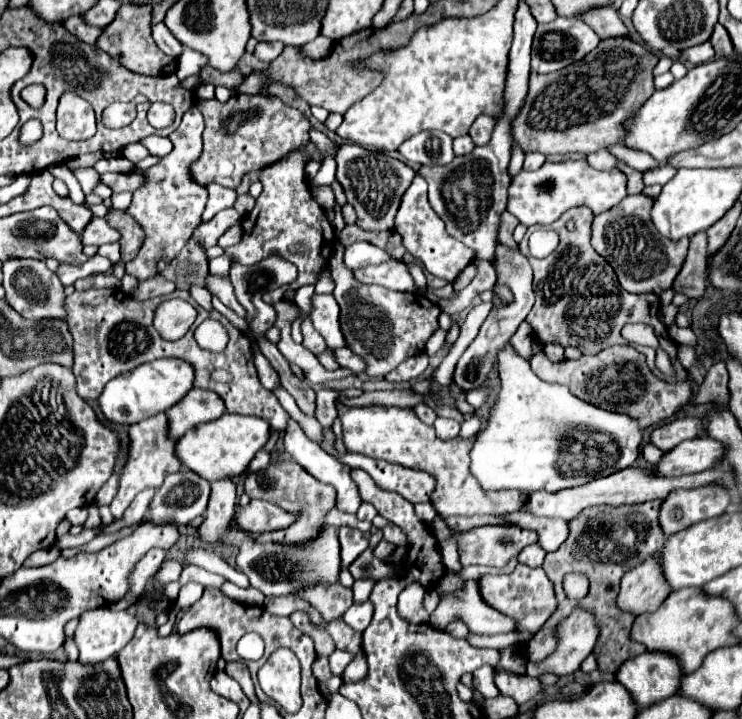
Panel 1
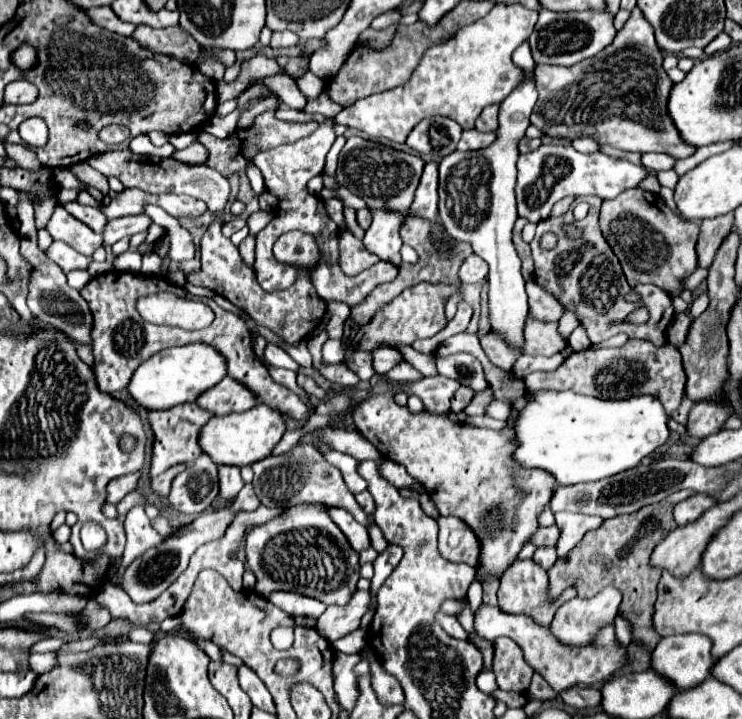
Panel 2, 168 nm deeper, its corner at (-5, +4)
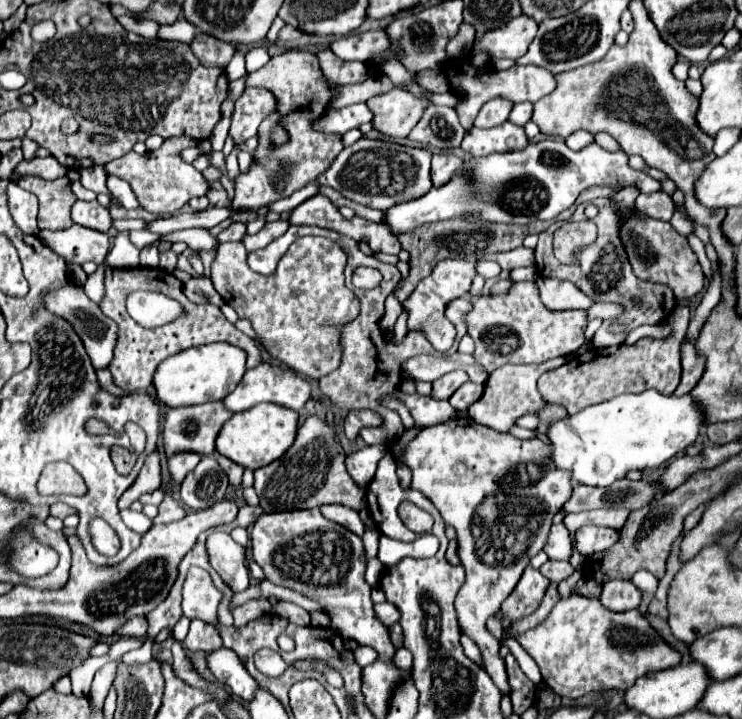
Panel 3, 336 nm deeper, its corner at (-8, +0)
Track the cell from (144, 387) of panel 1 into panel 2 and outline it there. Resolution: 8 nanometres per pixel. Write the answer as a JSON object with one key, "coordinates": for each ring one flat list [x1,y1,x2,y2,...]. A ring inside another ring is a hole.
{"coordinates":[[186,344,178,348,166,348,148,358,128,384,130,396,148,410,166,410,184,402,194,402,200,394,216,386,228,372,226,356,208,344]]}

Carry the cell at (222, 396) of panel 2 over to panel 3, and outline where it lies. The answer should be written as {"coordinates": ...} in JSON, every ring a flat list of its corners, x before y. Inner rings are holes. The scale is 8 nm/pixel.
{"coordinates":[[261,362,257,368,245,372,245,376,237,384,237,388,223,400,223,404,231,412,245,412,261,402,273,402,273,404,279,404,279,406,285,406,291,410,299,410,309,400,309,394,311,394,309,384,303,378,299,378,295,372]]}

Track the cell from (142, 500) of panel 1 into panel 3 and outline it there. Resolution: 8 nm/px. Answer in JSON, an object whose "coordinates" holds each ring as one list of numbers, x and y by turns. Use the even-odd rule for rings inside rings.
{"coordinates":[[175,454,169,458,169,476,175,484,183,482,187,472,191,472,199,464,201,456,197,454]]}

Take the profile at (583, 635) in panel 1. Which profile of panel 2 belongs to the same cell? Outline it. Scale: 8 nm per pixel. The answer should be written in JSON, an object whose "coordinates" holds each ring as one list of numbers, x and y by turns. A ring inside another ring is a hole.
{"coordinates":[[606,586,594,598,574,598,564,602,554,615,552,630,564,644,588,644,596,632,614,622,618,606,622,602,620,590]]}

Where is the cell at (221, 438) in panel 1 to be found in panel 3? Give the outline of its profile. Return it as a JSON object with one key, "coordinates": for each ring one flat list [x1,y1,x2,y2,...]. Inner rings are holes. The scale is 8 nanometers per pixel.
{"coordinates":[[257,404,255,408,251,408,247,412,233,414,223,424,223,428,217,436,217,442,215,442,217,452,243,468,257,470,261,466,267,466,273,460,281,458,293,444,295,434,297,434,297,418,299,418,299,414,295,410,283,408,277,404]]}

